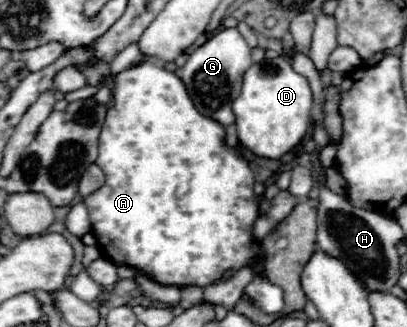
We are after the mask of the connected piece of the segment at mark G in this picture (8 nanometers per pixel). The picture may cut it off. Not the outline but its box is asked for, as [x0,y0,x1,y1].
[179,29,251,125]

